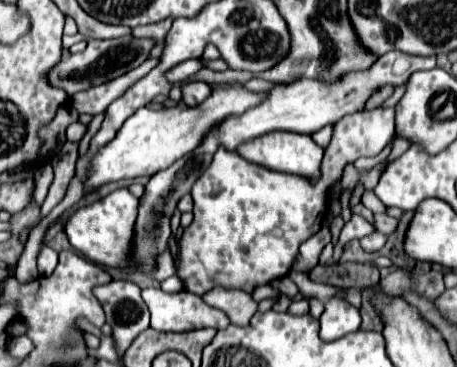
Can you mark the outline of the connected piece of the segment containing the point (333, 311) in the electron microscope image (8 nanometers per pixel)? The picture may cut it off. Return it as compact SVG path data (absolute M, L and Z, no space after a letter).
M331 298L325 304L325 312L321 314L319 322L321 322L319 336L323 340L337 340L349 332L359 330L361 316L359 310L353 308L349 302L341 298Z

